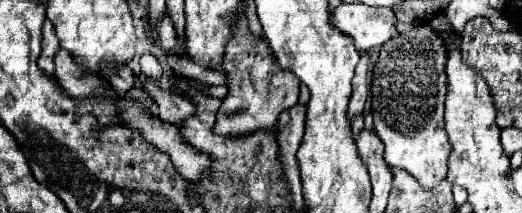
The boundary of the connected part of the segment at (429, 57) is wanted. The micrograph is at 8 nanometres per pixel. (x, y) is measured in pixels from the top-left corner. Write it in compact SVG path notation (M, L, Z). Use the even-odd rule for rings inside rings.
M417 25L409 33L389 39L373 69L373 119L375 131L385 143L385 159L413 175L423 189L435 189L447 175L451 144L443 125L445 97L445 57L443 39L427 25Z

